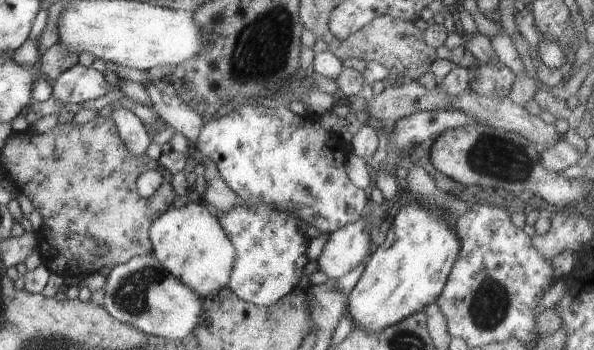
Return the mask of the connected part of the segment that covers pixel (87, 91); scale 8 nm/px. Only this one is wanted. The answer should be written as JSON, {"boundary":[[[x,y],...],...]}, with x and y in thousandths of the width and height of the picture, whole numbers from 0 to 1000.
{"boundary":[[[126,183],[109,200],[89,237],[88,280],[99,286],[113,311],[118,300],[152,300],[157,289],[200,254],[204,226],[199,223],[194,243],[185,243],[177,226],[177,211],[146,194],[136,183]]]}

